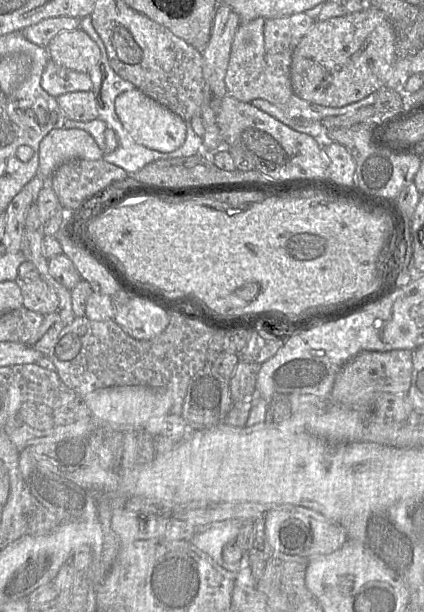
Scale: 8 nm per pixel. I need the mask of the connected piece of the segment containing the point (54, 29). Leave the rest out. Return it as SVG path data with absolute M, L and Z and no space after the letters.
M51 17L20 30L30 42L47 47L49 42L62 31L75 30L80 27L81 19L77 17Z

